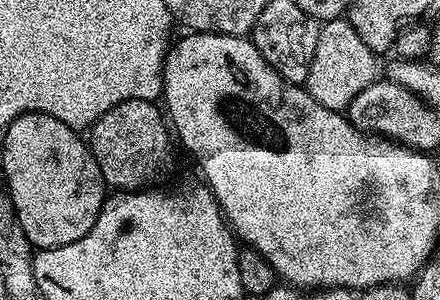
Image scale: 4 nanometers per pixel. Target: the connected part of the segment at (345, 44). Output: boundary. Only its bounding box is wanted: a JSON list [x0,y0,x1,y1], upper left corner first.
[305,19,377,111]

